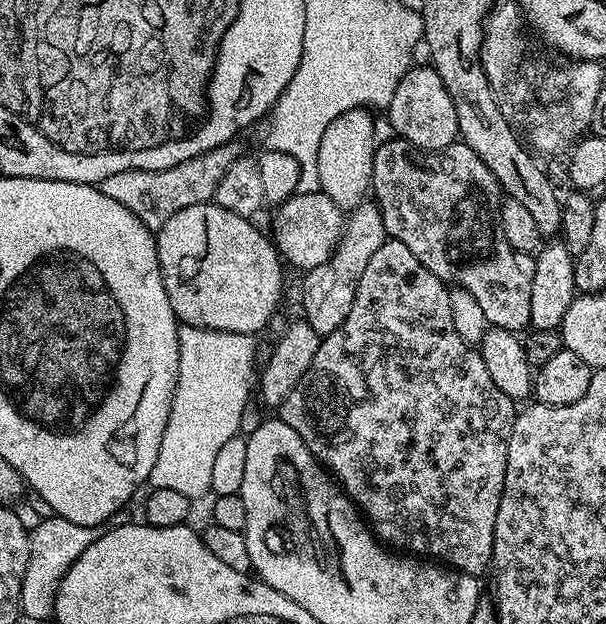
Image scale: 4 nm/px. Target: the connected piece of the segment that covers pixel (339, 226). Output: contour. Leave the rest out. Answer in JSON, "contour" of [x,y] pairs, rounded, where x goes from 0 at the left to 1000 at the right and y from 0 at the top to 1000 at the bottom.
{"contour":[[[528,304],[512,311],[487,309],[455,332],[449,343],[447,386],[465,415],[475,425],[479,420],[492,436],[535,423],[550,407],[558,385],[563,383],[563,370],[569,365],[571,345],[554,330],[551,321]]]}

